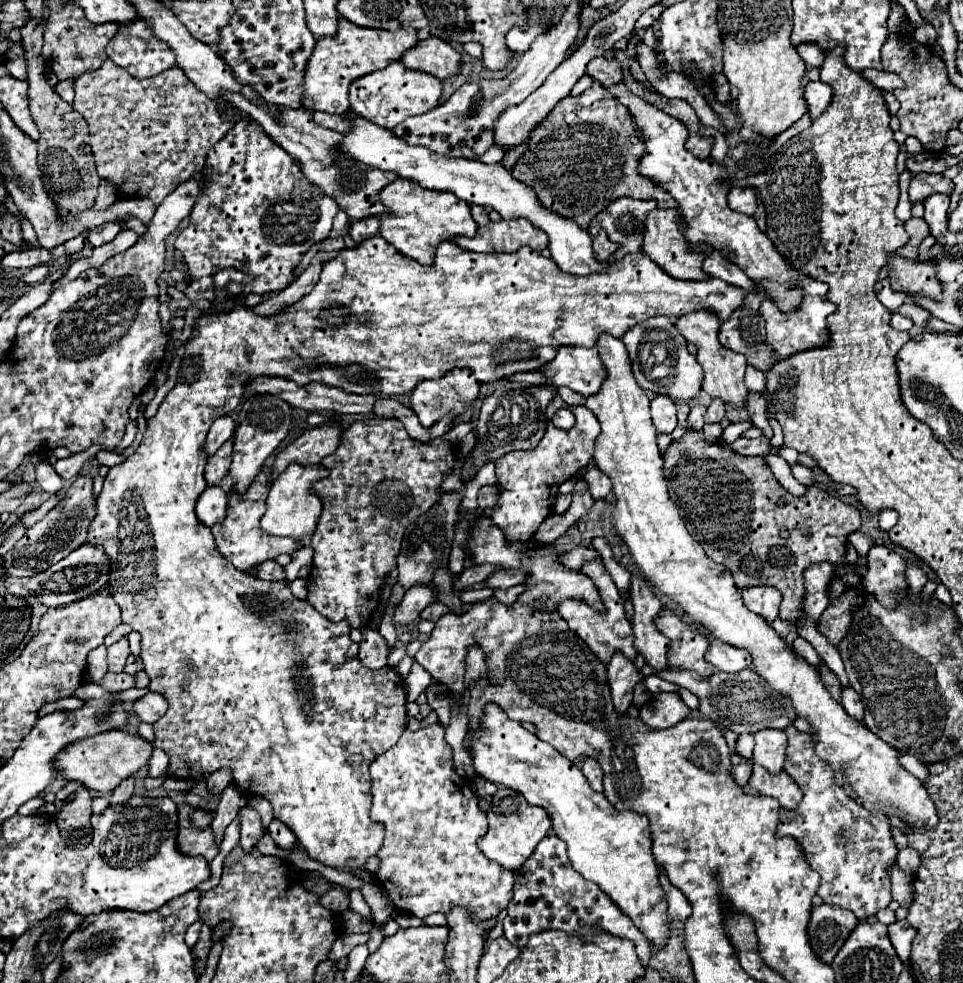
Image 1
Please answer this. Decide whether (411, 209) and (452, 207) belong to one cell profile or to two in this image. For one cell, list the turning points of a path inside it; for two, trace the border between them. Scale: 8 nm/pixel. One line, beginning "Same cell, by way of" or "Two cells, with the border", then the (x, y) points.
Same cell, by way of (416, 202), (444, 215), (453, 210)

